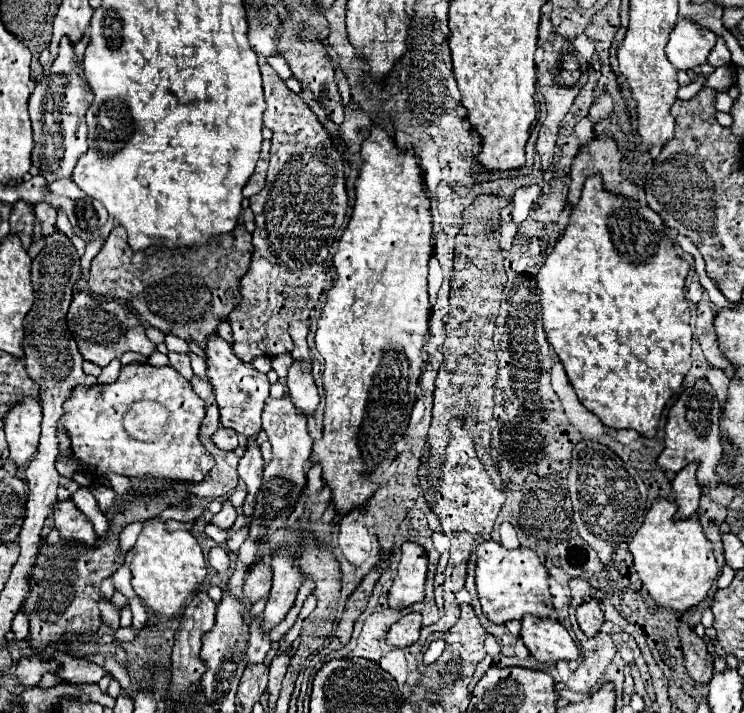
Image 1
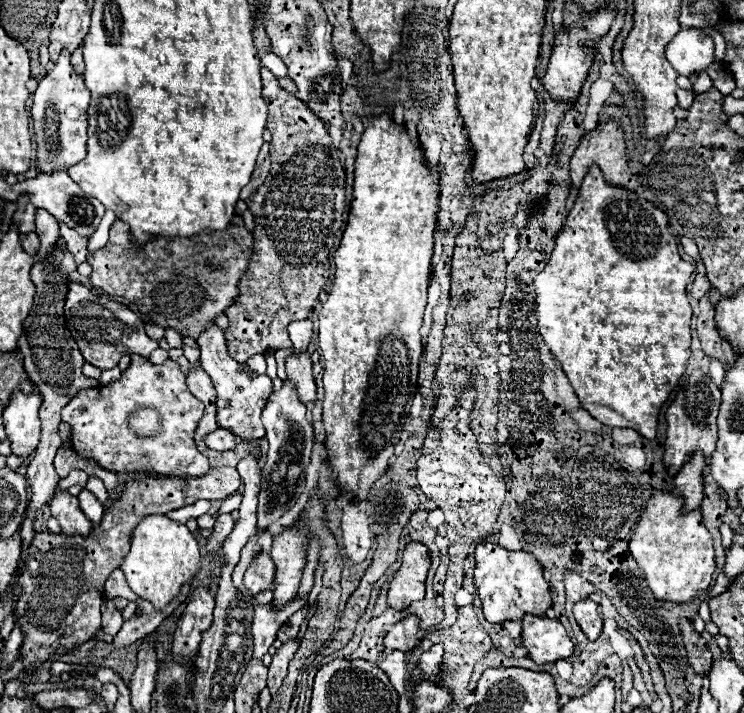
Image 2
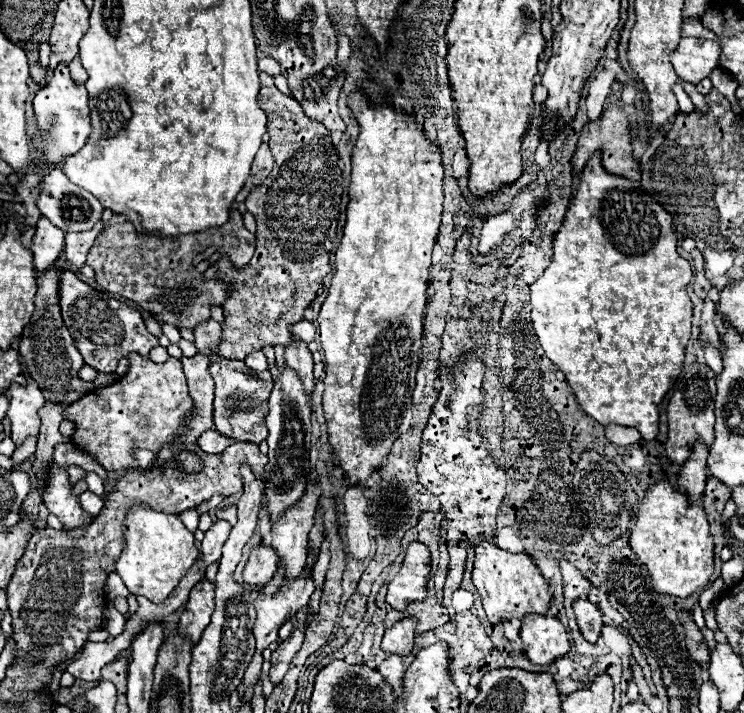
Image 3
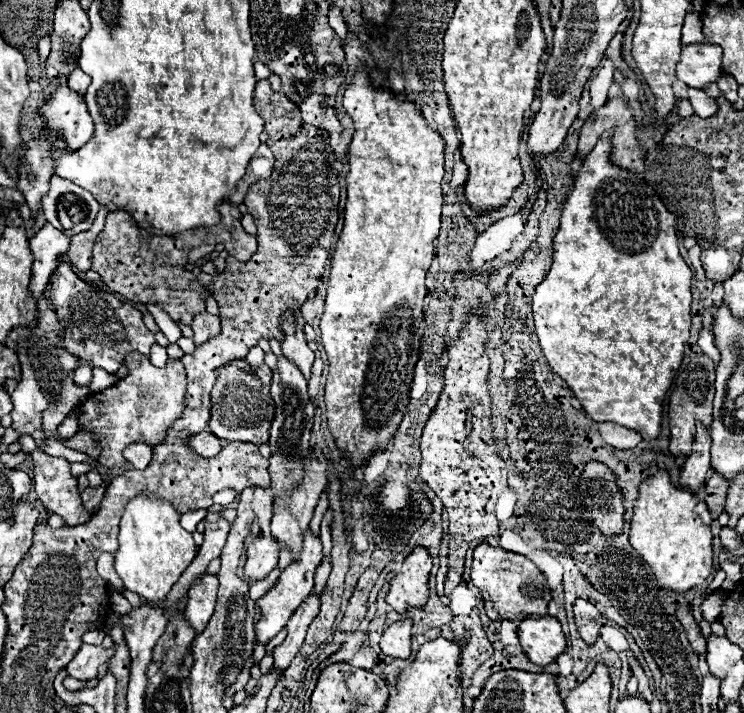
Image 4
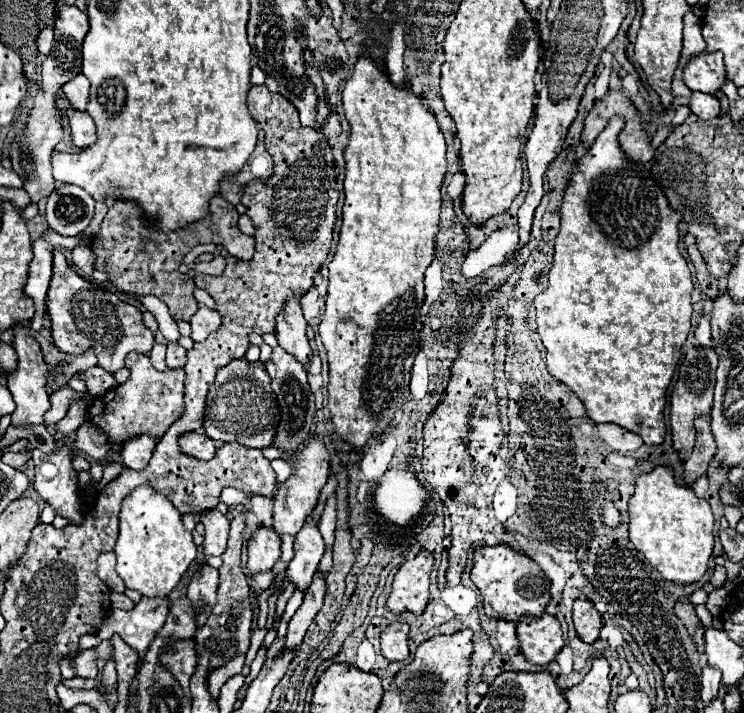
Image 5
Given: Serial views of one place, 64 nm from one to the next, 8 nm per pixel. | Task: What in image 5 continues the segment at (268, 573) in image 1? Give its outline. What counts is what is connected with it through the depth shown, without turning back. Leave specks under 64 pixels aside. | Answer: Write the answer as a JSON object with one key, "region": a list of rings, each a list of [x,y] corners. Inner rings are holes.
{"region":[[[260,526],[258,530],[254,530],[248,540],[248,572],[258,574],[272,570],[282,554],[280,544],[282,540],[272,528]]]}

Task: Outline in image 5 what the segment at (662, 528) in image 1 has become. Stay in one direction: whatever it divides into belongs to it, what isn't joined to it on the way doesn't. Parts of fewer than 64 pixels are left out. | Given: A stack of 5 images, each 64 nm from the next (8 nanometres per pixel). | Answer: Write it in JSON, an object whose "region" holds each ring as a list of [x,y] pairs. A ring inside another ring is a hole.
{"region":[[[656,466],[652,472],[636,476],[636,490],[628,502],[630,514],[630,542],[646,556],[646,560],[670,582],[692,584],[698,582],[706,570],[714,548],[714,516],[710,504],[704,498],[698,498],[692,488],[676,484],[674,472],[668,466]]]}

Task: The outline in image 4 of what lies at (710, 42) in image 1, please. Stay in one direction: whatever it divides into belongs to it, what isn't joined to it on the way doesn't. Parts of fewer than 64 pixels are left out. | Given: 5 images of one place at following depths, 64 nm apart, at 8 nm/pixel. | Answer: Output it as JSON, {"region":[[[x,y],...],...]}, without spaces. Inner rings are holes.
{"region":[[[692,44],[684,46],[680,62],[676,66],[676,76],[690,88],[706,90],[708,84],[718,82],[722,76],[722,48],[712,44]]]}

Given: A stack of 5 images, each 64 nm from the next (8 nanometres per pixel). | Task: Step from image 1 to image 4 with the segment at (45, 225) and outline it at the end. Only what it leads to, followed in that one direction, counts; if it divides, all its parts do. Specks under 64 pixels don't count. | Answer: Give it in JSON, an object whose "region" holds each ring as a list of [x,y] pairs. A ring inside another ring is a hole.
{"region":[[[44,224],[40,232],[30,240],[30,248],[34,252],[34,264],[32,264],[32,278],[30,278],[30,292],[34,300],[42,296],[46,290],[50,276],[56,268],[56,260],[60,254],[64,254],[70,246],[70,238],[64,236],[60,230],[52,228],[52,224]]]}

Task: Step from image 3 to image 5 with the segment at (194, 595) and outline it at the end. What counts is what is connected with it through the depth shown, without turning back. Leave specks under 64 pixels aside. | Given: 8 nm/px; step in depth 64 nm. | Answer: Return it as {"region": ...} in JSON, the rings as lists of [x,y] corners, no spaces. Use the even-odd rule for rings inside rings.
{"region":[[[202,564],[196,574],[192,576],[190,584],[188,584],[188,598],[192,602],[198,602],[200,598],[204,598],[208,602],[208,608],[204,614],[196,616],[196,622],[198,626],[204,626],[206,624],[206,618],[208,618],[208,612],[210,608],[214,606],[216,602],[216,588],[218,588],[218,570],[216,568],[210,568],[208,564]]]}

